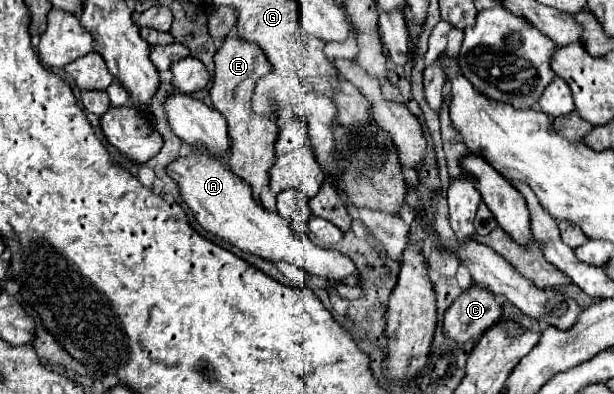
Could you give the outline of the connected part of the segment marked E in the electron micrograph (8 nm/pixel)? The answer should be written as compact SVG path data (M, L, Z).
M231 35L227 37L219 51L215 53L215 79L213 87L209 91L209 97L213 101L213 107L227 119L229 137L231 137L231 153L229 153L229 167L235 175L243 177L253 187L253 197L259 201L261 187L269 183L269 167L275 163L275 141L279 135L279 127L273 121L273 115L257 115L251 109L251 97L255 81L261 75L271 73L271 65L263 53L261 47L241 41L239 37Z

